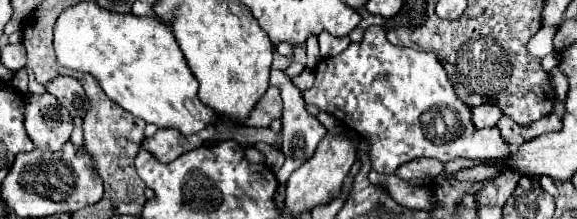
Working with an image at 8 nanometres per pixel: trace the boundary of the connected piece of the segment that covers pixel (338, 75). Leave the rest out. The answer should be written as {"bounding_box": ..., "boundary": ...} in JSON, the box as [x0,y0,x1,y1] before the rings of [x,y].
{"bounding_box":[303,26,509,174],"boundary":[[[381,26],[367,28],[361,44],[349,44],[345,52],[321,60],[315,68],[315,84],[303,92],[303,98],[307,104],[315,104],[323,112],[333,114],[343,126],[349,126],[359,134],[367,134],[371,144],[371,164],[379,174],[393,174],[397,166],[421,156],[437,158],[439,162],[449,162],[453,158],[505,160],[509,156],[509,144],[501,138],[497,128],[473,128],[471,108],[457,98],[439,58],[433,52],[393,46]]]}

